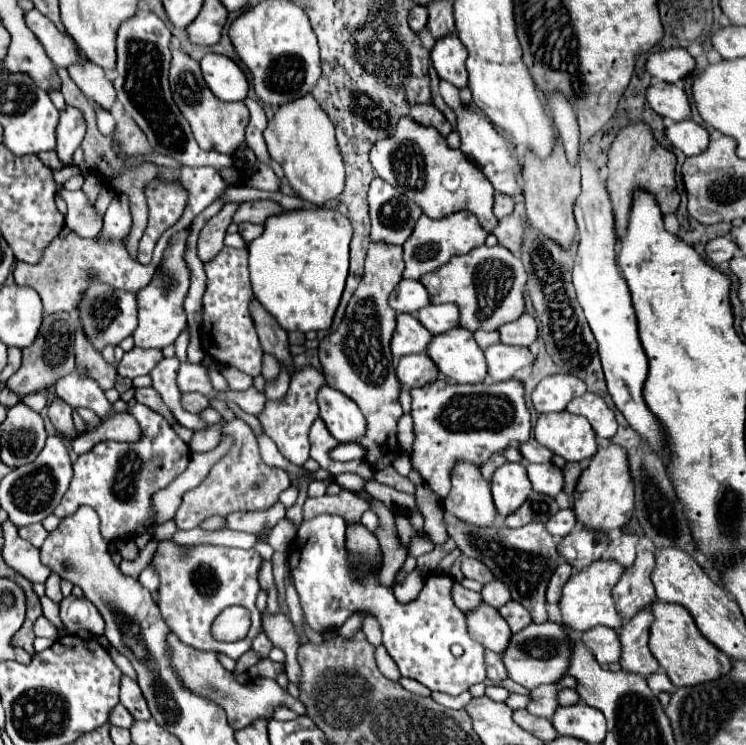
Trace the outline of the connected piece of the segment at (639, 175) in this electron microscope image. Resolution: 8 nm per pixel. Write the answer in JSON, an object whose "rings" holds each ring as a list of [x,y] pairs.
{"rings":[[[633,122],[627,128],[623,128],[619,132],[619,136],[615,138],[611,150],[609,150],[609,182],[607,182],[607,190],[609,190],[609,198],[611,198],[611,206],[613,206],[613,214],[615,214],[615,232],[617,232],[617,240],[621,240],[625,236],[627,230],[627,222],[629,222],[629,212],[631,212],[631,204],[633,204],[633,196],[637,190],[645,190],[649,194],[655,196],[663,216],[677,212],[679,208],[679,194],[675,190],[675,156],[661,148],[657,144],[657,140],[653,138],[651,130],[647,128],[647,124],[643,122]]]}

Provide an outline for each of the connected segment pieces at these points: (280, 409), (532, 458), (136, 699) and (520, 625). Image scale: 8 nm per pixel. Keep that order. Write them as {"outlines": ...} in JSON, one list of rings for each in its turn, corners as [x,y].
{"outlines":[[[[307,366],[301,370],[295,370],[291,374],[291,384],[283,400],[267,400],[263,412],[257,414],[263,432],[277,444],[279,452],[291,462],[291,464],[305,464],[309,458],[309,428],[319,418],[319,406],[317,406],[317,392],[325,386],[323,372]]],[[[533,438],[529,442],[519,444],[519,452],[525,462],[539,462],[541,464],[541,462],[551,462],[551,458],[553,458],[553,452],[547,450],[545,446],[537,444]]],[[[123,676],[123,680],[121,680],[121,704],[133,714],[135,720],[149,720],[151,718],[139,684],[135,680],[131,680],[129,676]]],[[[513,600],[507,602],[505,606],[501,606],[499,614],[507,620],[511,632],[519,632],[531,624],[531,614],[527,612],[527,608],[523,608],[519,602],[513,602]]]]}

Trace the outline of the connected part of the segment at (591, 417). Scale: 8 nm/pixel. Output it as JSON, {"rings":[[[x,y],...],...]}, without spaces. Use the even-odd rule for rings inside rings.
{"rings":[[[585,392],[579,398],[573,398],[567,404],[567,410],[571,414],[579,414],[585,416],[589,420],[589,424],[593,426],[593,430],[597,432],[599,438],[613,438],[617,432],[617,420],[613,410],[605,404],[605,400],[599,394],[593,392]]]}

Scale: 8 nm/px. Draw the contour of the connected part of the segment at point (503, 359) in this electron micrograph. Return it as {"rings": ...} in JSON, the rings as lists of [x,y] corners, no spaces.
{"rings":[[[493,344],[485,350],[489,376],[493,382],[511,380],[517,370],[531,366],[535,362],[535,356],[529,348],[523,346],[507,346],[507,344]]]}

